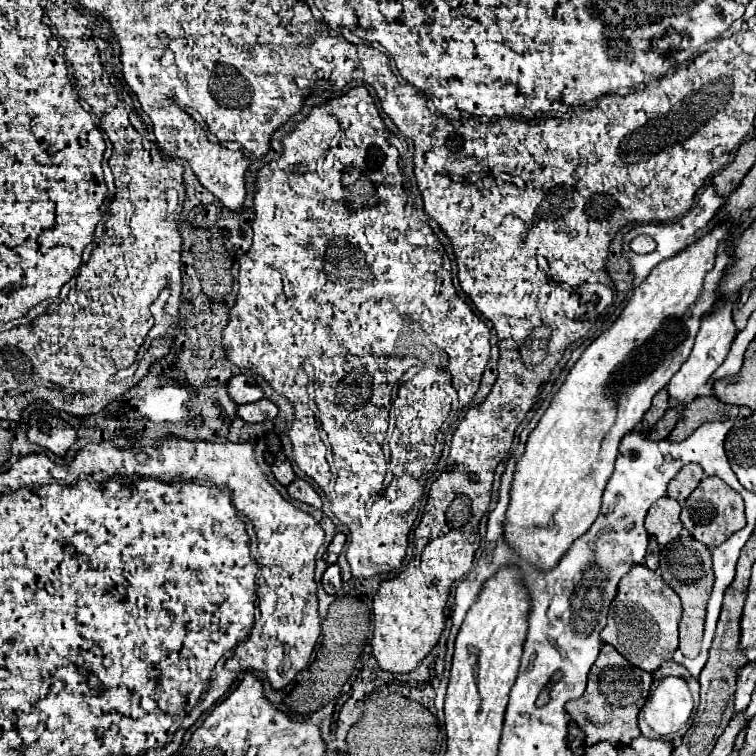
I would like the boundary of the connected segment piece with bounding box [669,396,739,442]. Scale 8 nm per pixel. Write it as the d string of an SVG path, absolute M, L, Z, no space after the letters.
M699 396L693 402L689 402L685 406L685 412L681 416L681 420L677 422L677 426L673 428L669 440L673 442L683 442L685 438L691 436L693 430L697 430L701 424L705 422L725 422L725 420L733 420L737 418L739 408L737 406L729 406L723 404L721 400L717 400L715 396Z

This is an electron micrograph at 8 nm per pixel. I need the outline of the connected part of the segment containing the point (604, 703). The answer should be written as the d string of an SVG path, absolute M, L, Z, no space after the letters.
M605 644L599 652L599 660L589 672L589 684L585 694L579 700L567 702L567 714L577 722L585 732L585 746L593 746L601 740L607 740L615 748L629 746L641 732L637 726L639 710L645 706L651 692L653 676L625 660L615 652L611 644Z

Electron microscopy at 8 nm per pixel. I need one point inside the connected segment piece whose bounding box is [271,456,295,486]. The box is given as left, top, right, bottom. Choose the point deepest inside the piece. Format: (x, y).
(285, 476)

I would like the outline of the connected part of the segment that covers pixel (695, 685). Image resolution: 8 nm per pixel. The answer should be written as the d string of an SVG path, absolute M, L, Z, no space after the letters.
M669 660L669 662L665 662L657 672L655 672L657 676L661 676L661 678L665 678L665 676L679 676L679 678L683 678L687 684L689 684L689 690L691 690L691 694L697 698L699 696L699 682L687 672L687 668L683 666L683 664L677 664L677 662L673 662L673 660Z

